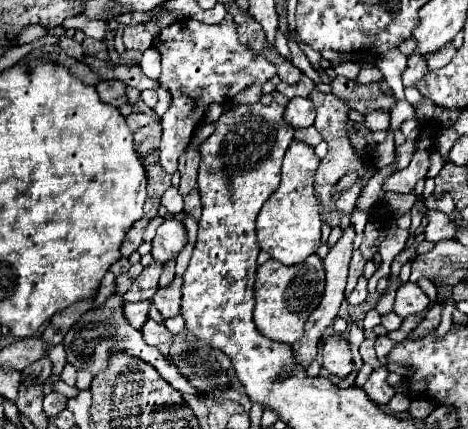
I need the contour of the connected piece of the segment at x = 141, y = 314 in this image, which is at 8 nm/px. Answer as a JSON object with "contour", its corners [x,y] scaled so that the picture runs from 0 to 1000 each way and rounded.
{"contour":[[[321,699],[295,709],[265,709],[265,732],[291,765],[308,760],[308,751],[316,746],[316,723],[321,723]]]}

